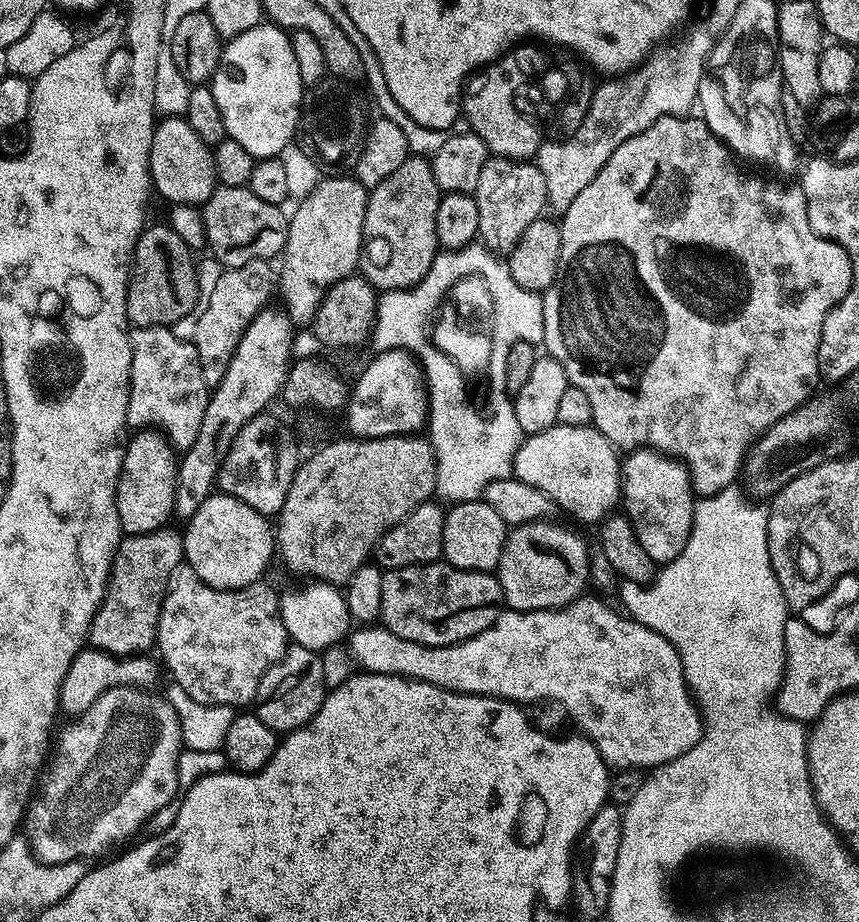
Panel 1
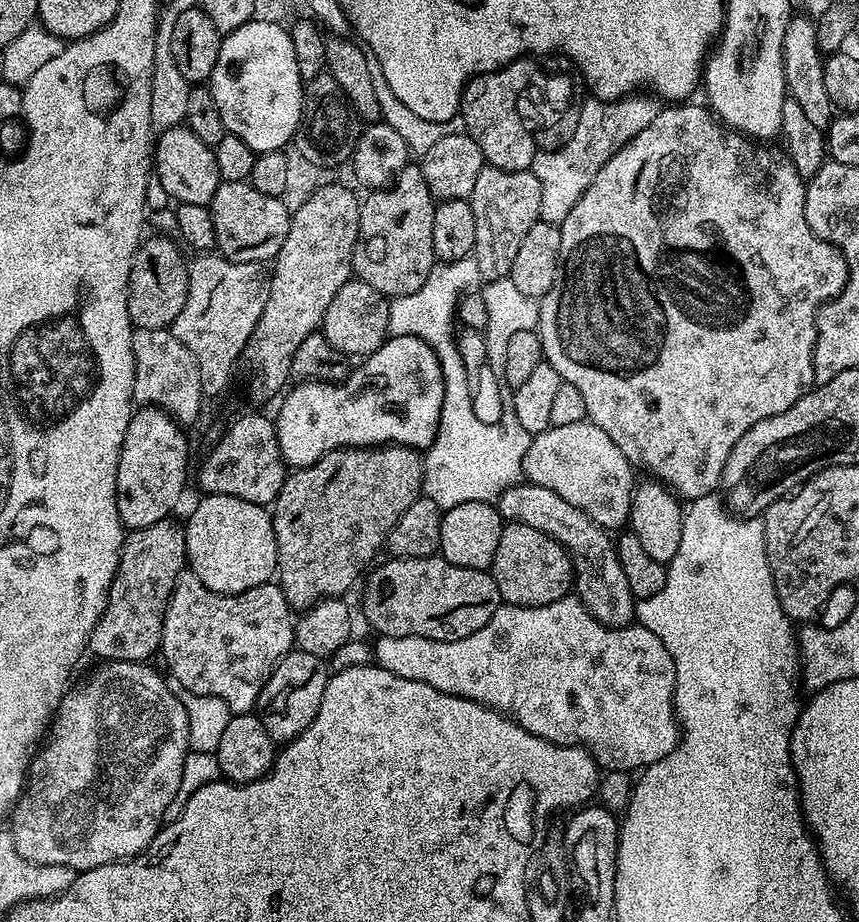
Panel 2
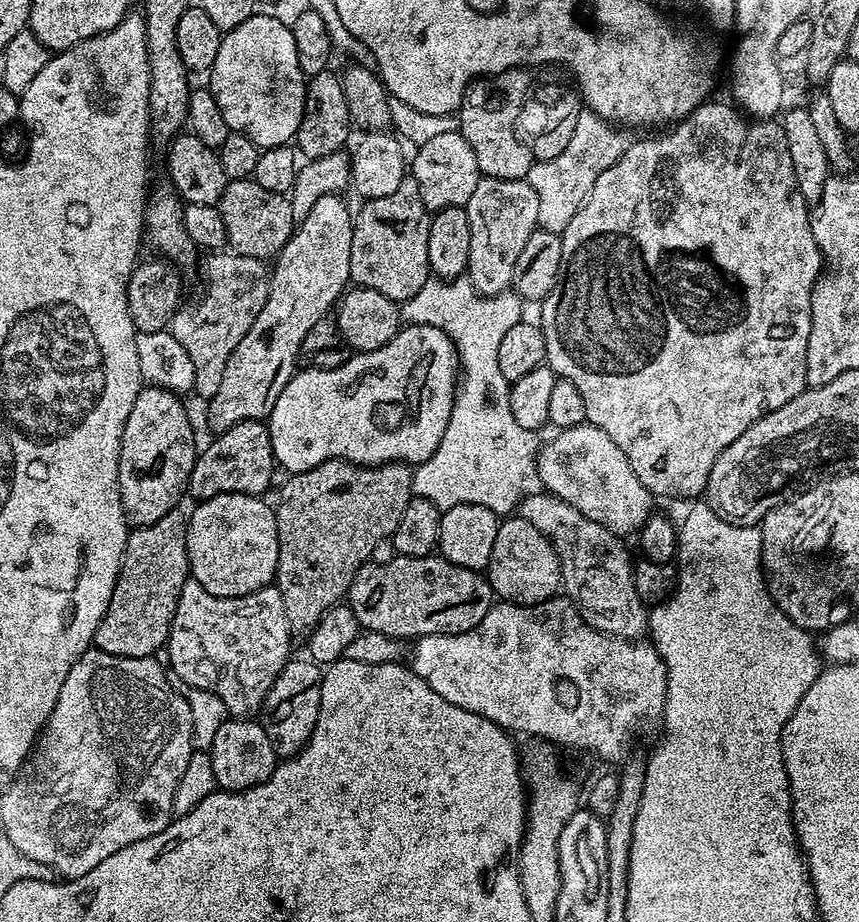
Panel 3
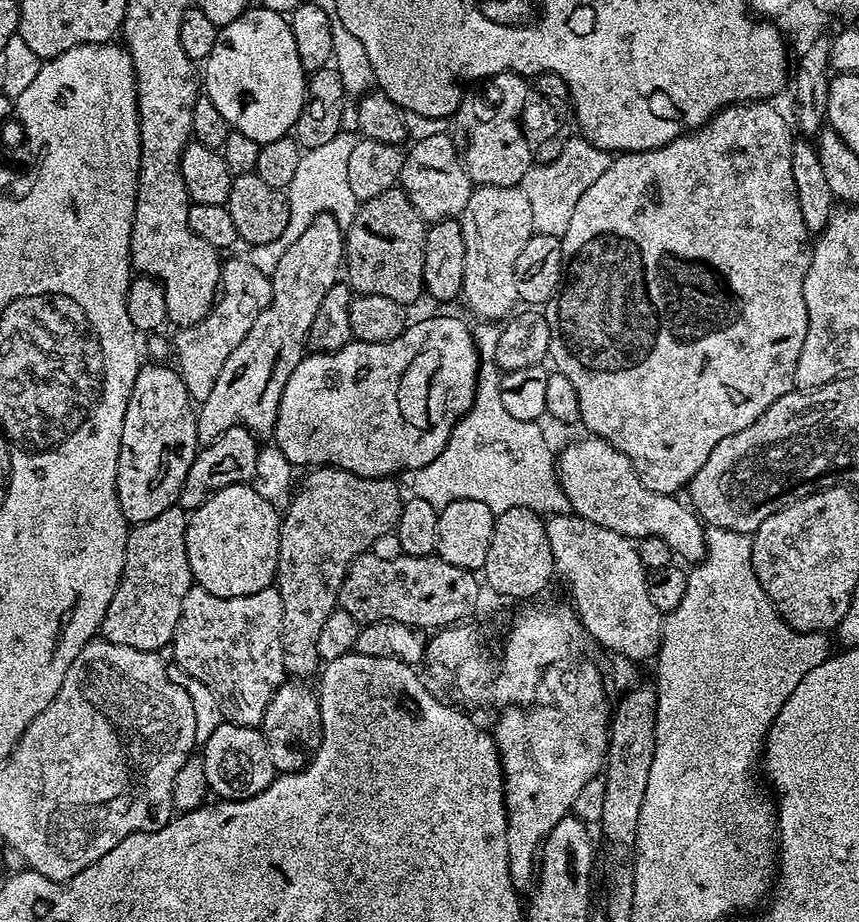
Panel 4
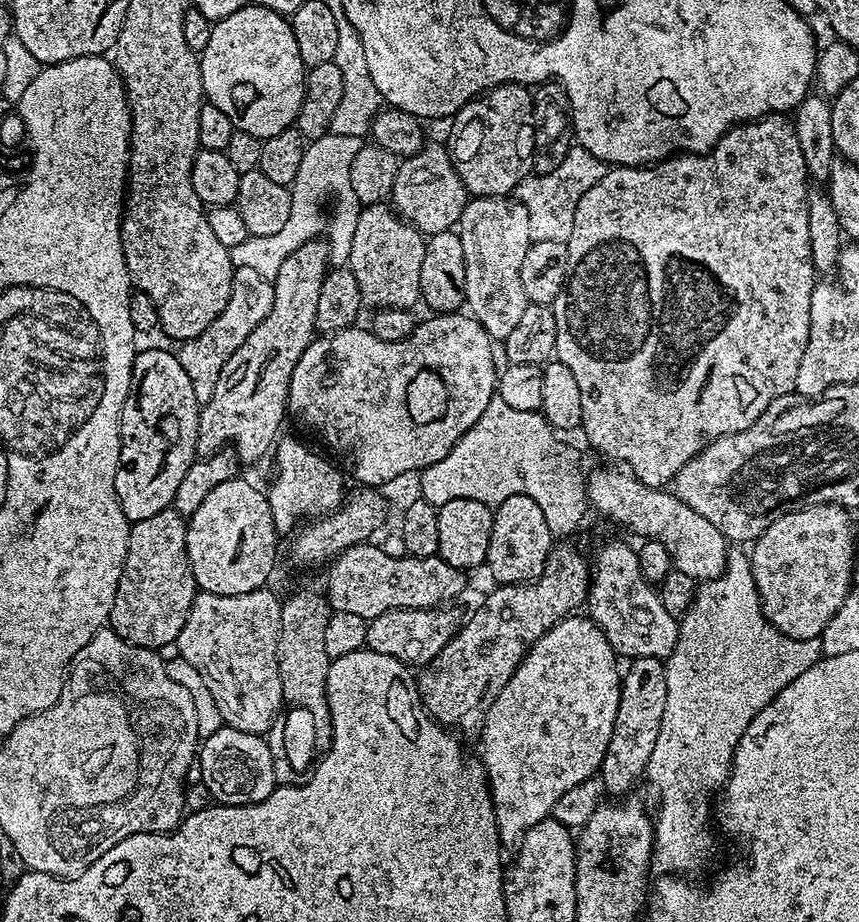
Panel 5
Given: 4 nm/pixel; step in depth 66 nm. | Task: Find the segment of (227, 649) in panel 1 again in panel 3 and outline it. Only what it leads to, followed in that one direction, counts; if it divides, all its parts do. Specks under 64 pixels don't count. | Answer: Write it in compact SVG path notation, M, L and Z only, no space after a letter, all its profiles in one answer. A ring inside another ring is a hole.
M189 578L182 586L182 594L174 610L166 645L166 664L171 675L177 681L180 679L184 686L210 690L218 694L218 698L222 698L226 706L229 717L252 718L264 707L264 699L270 686L274 686L278 674L290 659L288 651L292 648L292 632L294 625L286 618L282 594L275 586L259 588L257 592L245 596L222 598L210 594L210 590L202 587L197 580Z

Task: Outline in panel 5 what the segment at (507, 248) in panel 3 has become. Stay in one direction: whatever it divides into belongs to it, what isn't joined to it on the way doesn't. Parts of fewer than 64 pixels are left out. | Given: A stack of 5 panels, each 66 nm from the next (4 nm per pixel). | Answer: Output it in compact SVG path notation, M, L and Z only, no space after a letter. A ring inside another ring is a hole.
M477 196L469 199L468 205L462 210L458 231L460 233L460 241L462 242L462 258L466 258L466 298L464 303L467 311L476 317L477 322L487 330L488 335L492 337L493 341L503 342L508 335L513 333L514 326L521 321L521 315L525 313L529 304L526 298L526 290L522 290L522 261L525 260L526 250L533 241L530 234L530 214L526 214L526 206L515 198L509 198L508 196Z

